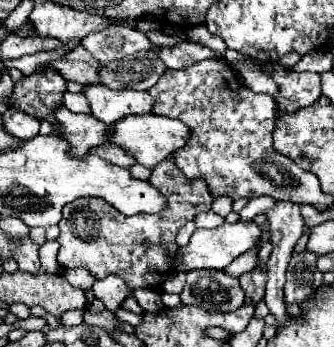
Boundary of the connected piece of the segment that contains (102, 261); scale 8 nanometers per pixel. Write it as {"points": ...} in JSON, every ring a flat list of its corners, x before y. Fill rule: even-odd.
{"points":[[164,160,152,168,150,184,170,186,170,194,166,194,166,208,158,214,134,214,124,216,114,206,110,206,104,198,76,198,66,204,60,220,60,252,58,262,62,268,82,266,90,270,96,280,106,276,122,278,128,288,160,288,164,280,172,274,170,258,176,254,176,232,188,222,194,220,198,212,210,210,214,196,204,180,190,180,174,166,172,160]]}

